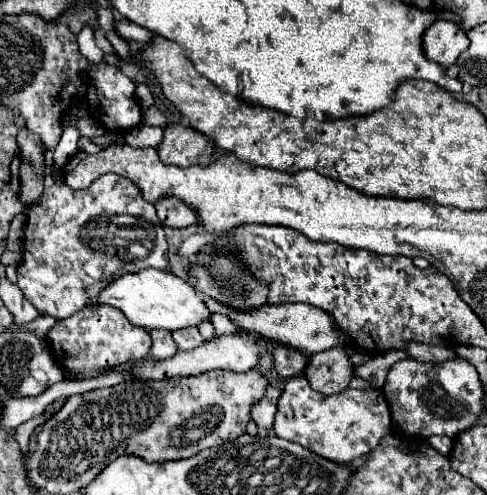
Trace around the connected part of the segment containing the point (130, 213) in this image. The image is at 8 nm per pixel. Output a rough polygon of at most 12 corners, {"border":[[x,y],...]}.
{"border":[[127,178],[45,186],[17,286],[69,318],[113,278],[167,266]]}

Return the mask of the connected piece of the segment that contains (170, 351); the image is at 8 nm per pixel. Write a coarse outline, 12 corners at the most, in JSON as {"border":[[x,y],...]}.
{"border":[[151,330],[151,356],[165,360],[177,354],[169,330]]}

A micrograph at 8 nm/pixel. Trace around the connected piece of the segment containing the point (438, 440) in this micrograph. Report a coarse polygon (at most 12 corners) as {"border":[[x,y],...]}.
{"border":[[431,436],[431,442],[443,456],[451,454],[453,438]]}

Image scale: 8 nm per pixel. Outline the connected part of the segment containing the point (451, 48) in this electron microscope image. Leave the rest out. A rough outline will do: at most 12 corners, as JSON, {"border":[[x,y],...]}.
{"border":[[435,20],[423,34],[423,54],[449,68],[467,50],[465,32]]}

